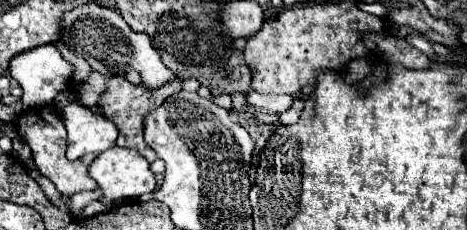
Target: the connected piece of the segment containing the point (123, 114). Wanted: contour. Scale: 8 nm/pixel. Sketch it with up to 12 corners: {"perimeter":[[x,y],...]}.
{"perimeter":[[112,77],[100,99],[116,123],[118,147],[132,147],[148,163],[142,119],[182,89],[182,79],[144,89]]}

